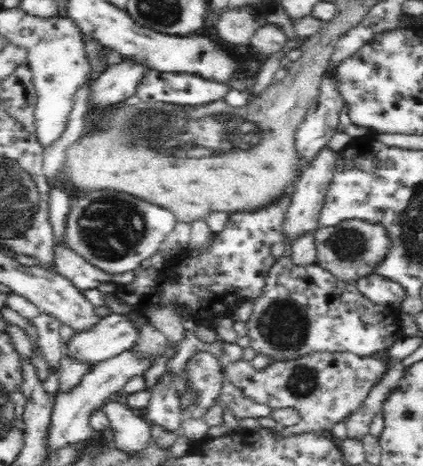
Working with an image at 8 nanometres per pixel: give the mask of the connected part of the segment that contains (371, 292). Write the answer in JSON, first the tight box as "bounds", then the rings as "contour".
{"bounds":[355,272,404,307],"contour":[[[377,272],[357,278],[355,280],[358,290],[375,303],[392,303],[395,307],[401,307],[404,298],[403,286],[396,281],[377,274]]]}

